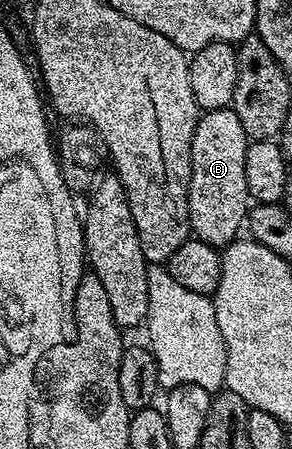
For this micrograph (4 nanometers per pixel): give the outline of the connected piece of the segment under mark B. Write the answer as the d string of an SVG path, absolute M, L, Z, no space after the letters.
M231 107L200 114L191 142L191 180L187 194L189 221L191 235L216 249L235 242L245 227L251 199L245 185L245 153L248 142L245 129L241 129L241 117L237 117Z

